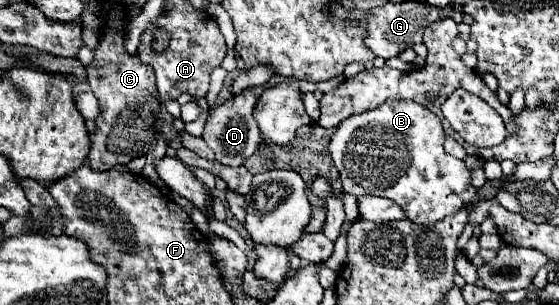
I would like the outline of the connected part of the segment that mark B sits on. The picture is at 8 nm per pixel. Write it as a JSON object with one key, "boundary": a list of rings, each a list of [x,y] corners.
{"boundary":[[[385,101],[375,109],[365,113],[357,113],[347,117],[339,123],[335,135],[331,137],[331,157],[341,175],[343,191],[355,197],[363,195],[377,195],[393,199],[397,205],[403,207],[405,215],[417,225],[431,225],[437,223],[459,209],[463,209],[475,195],[477,189],[471,185],[471,169],[465,161],[451,157],[445,149],[445,131],[441,119],[429,111],[425,105],[415,101]]]}

